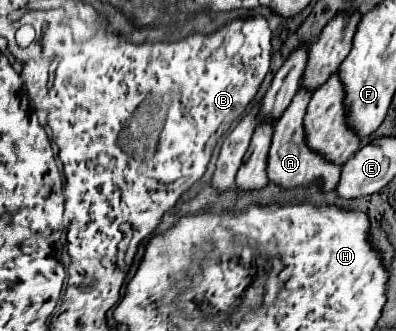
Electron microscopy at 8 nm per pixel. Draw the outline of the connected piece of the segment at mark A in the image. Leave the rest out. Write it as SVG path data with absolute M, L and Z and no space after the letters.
M300 86L292 104L286 108L286 112L282 114L282 118L278 120L276 130L274 130L272 146L270 146L270 152L268 152L268 178L276 184L282 184L284 188L310 184L312 180L318 178L318 180L322 180L324 190L330 190L340 180L342 166L340 164L330 164L330 160L326 160L326 156L318 156L318 154L310 152L310 146L306 144L306 134L302 132L302 116L306 116L306 104L310 102L312 94L314 92Z

